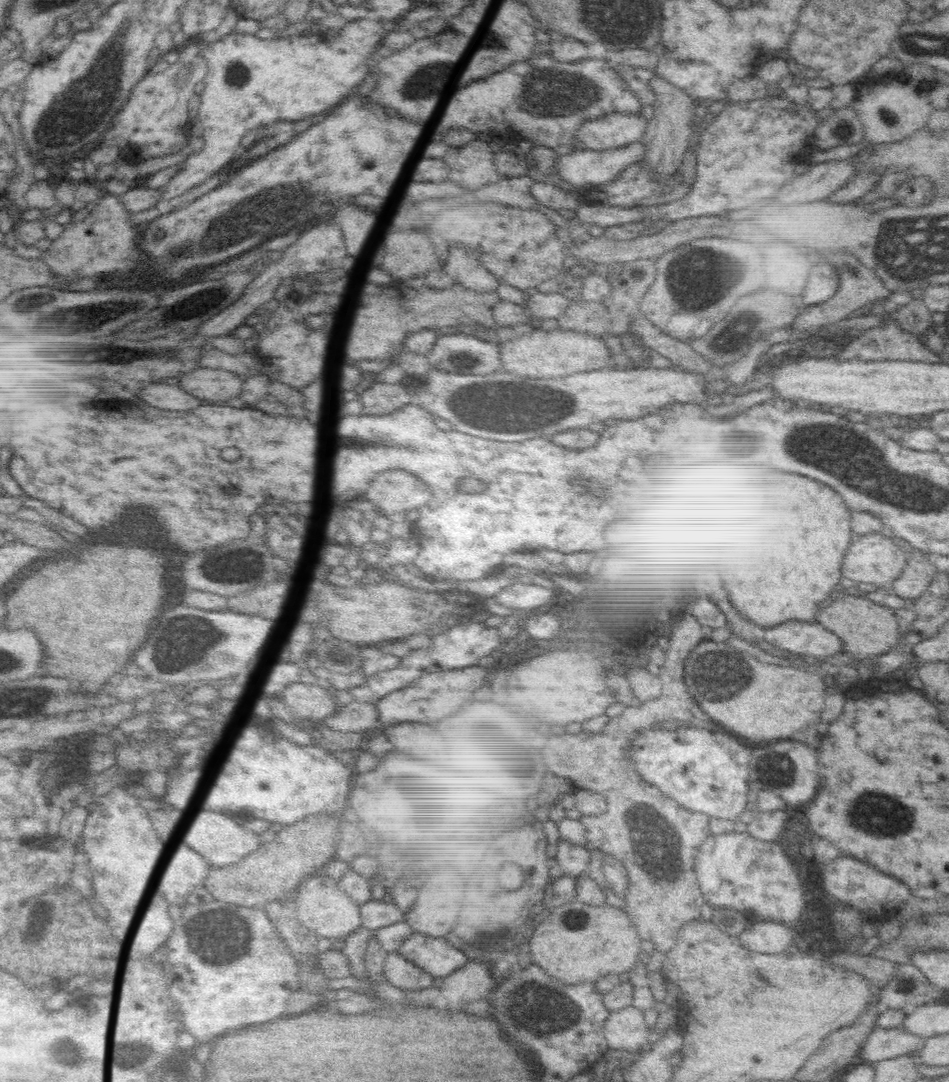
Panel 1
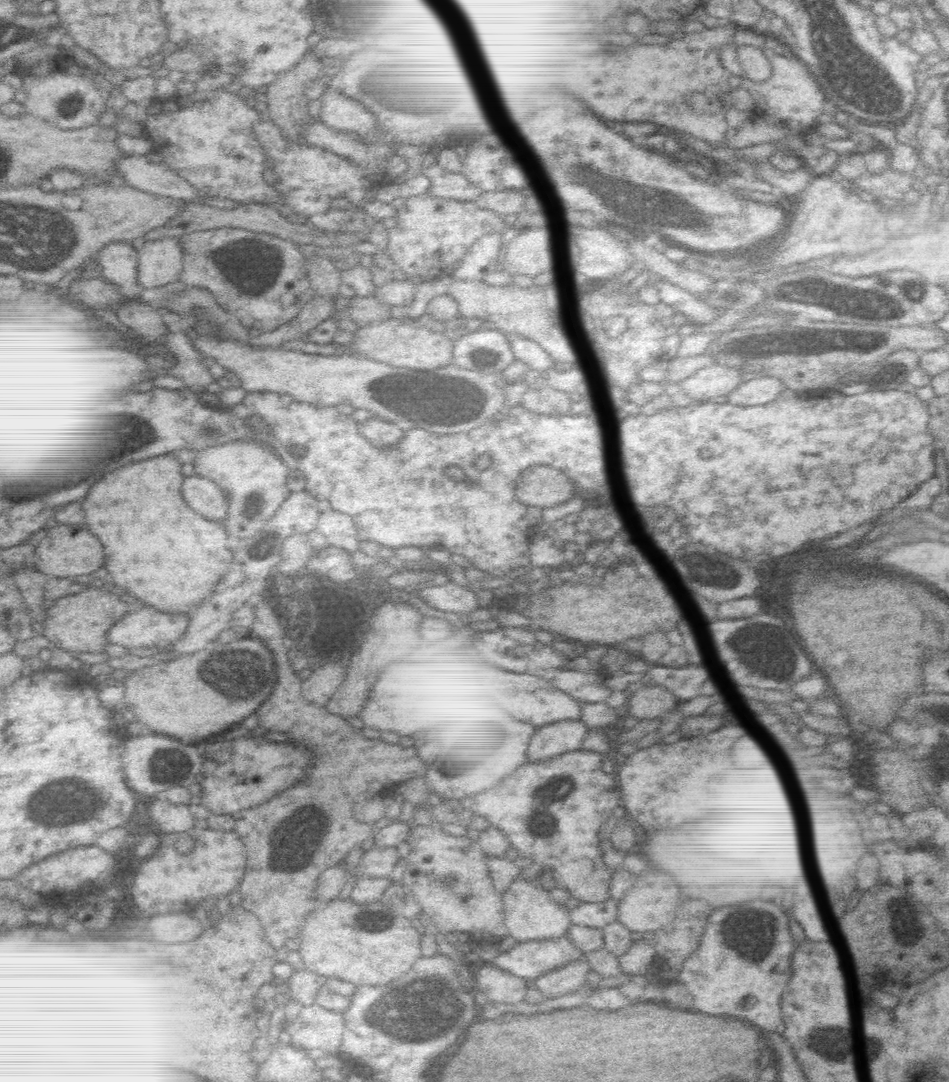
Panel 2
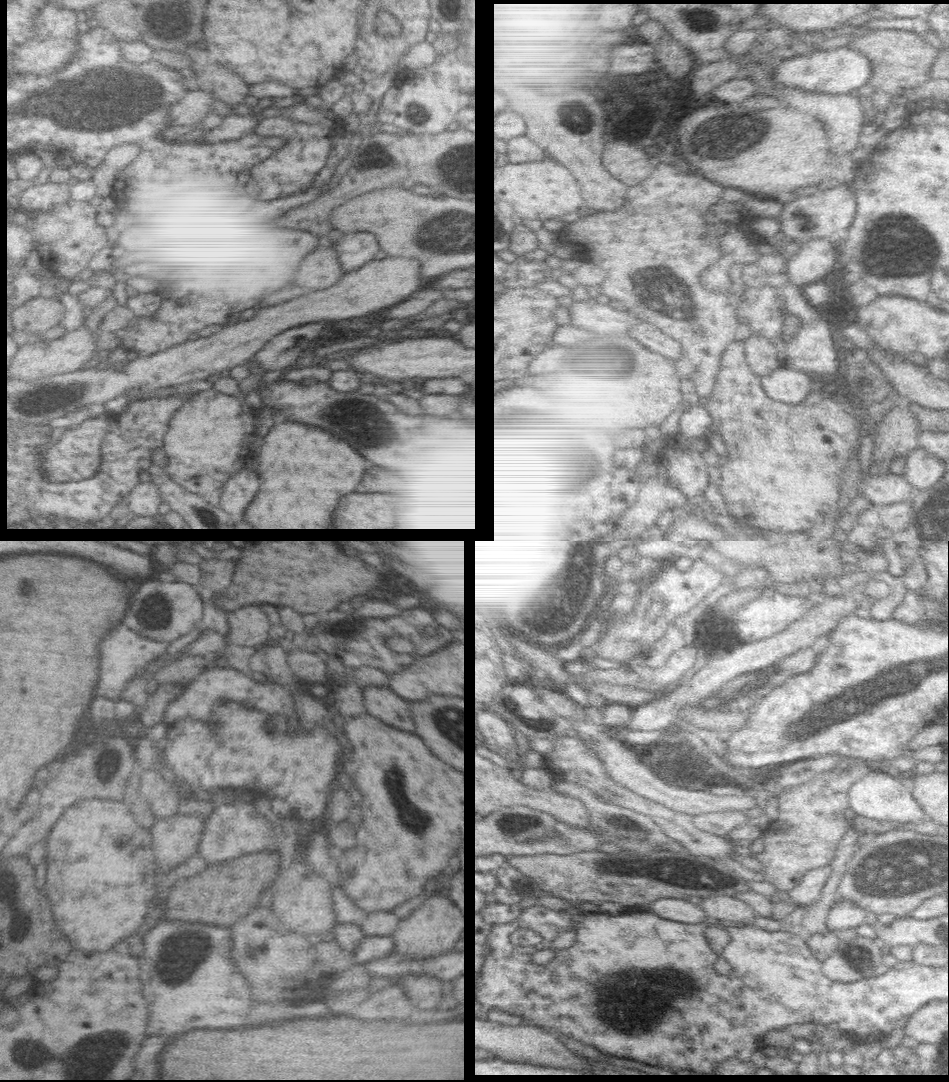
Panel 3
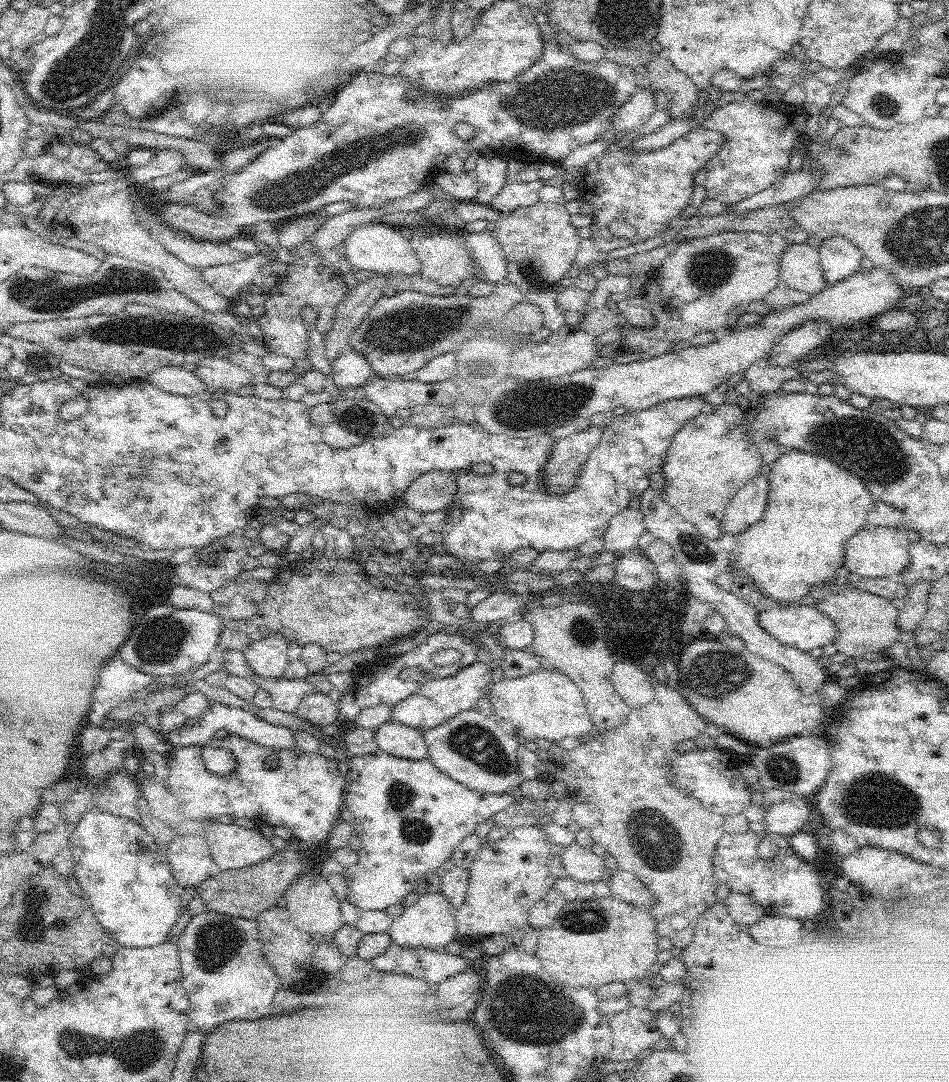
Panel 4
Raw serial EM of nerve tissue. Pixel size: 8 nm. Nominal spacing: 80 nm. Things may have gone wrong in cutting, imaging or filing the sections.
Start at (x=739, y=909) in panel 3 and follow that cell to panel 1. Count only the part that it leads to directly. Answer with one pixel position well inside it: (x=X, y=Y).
(x=211, y=386)

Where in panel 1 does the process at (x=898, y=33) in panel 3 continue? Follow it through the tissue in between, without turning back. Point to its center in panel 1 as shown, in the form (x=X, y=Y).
(x=864, y=630)

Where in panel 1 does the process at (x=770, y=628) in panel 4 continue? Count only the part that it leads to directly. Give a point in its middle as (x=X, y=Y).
(x=798, y=637)

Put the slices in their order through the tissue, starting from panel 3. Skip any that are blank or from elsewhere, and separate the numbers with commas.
3, 4, 2, 1

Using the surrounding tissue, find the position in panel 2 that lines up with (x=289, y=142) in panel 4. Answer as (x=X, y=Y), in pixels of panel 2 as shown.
(x=636, y=152)

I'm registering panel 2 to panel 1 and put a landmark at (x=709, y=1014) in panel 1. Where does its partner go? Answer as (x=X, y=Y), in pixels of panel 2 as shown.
(x=230, y=1006)

